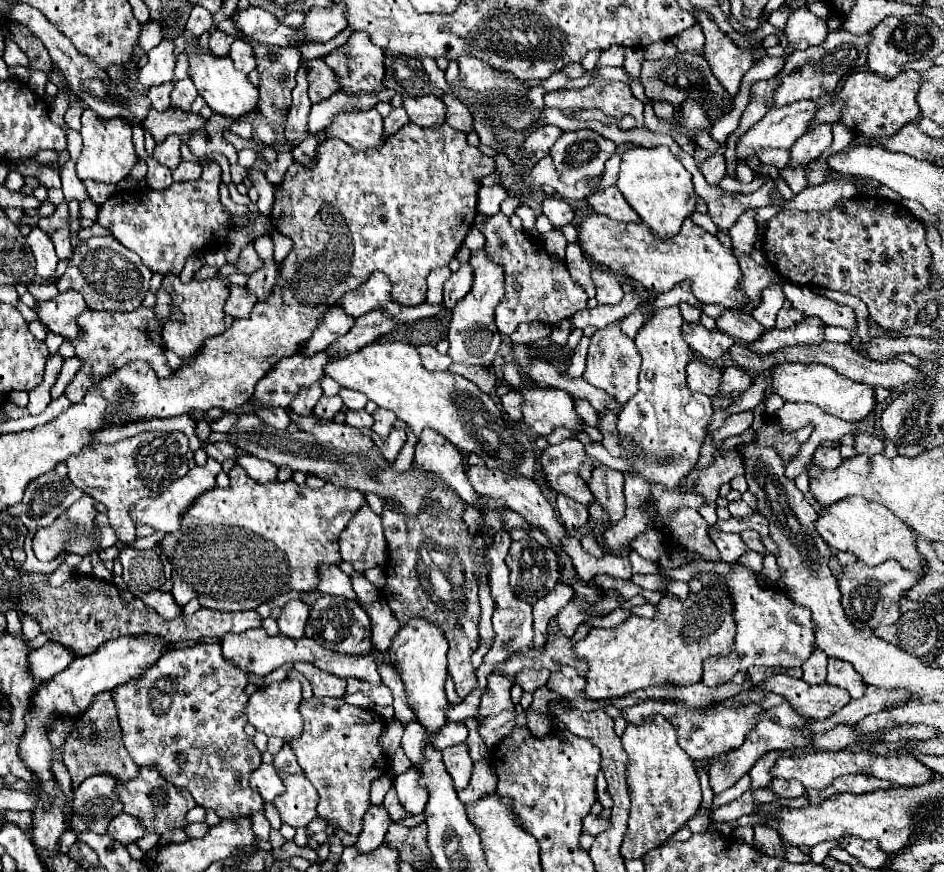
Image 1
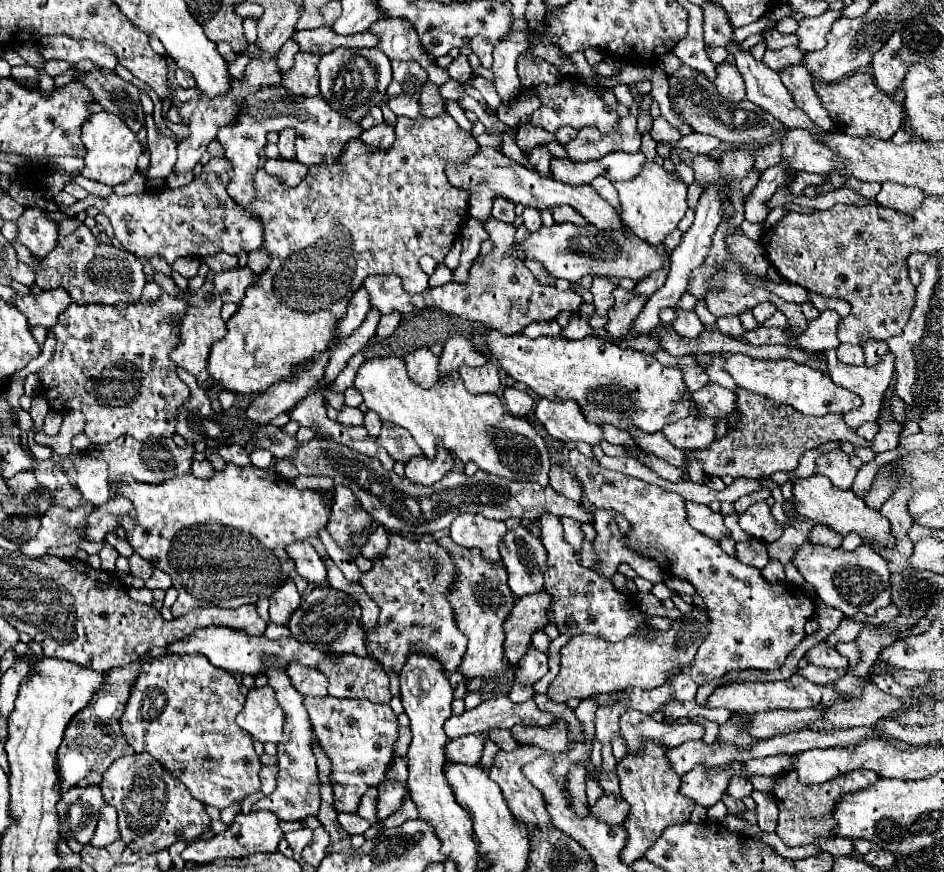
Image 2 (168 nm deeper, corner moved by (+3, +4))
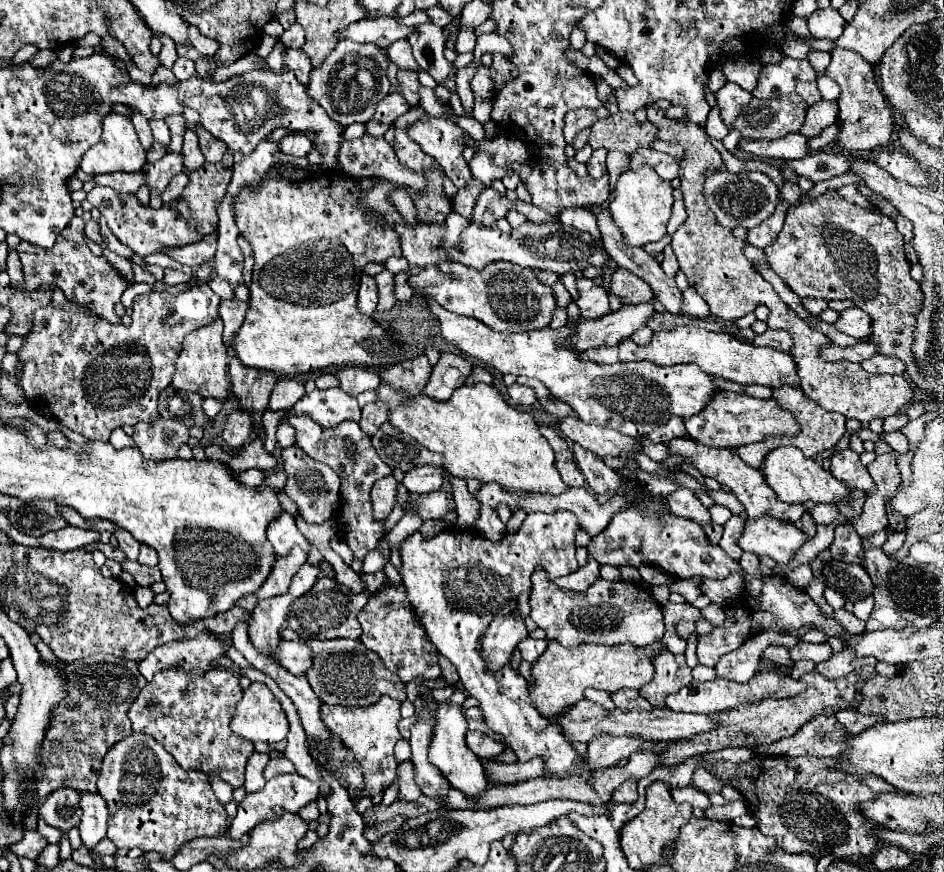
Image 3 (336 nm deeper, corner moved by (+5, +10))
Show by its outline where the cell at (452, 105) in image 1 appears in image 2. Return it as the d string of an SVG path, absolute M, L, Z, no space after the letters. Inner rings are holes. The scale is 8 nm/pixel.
M432 82L424 84L422 94L420 94L420 104L422 104L424 116L438 116L438 114L444 114L444 110L446 110L446 102L440 96L438 86Z

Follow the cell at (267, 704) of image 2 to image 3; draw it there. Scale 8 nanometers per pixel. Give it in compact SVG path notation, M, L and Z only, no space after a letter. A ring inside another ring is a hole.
M254 682L244 690L232 720L232 732L250 742L274 744L286 738L286 714L266 684Z

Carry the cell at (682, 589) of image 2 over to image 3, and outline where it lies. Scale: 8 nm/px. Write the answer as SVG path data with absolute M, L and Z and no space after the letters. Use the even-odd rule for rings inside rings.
M732 572L724 580L704 578L700 588L704 590L706 596L710 596L712 602L716 602L718 606L726 606L744 594L744 578L740 572Z

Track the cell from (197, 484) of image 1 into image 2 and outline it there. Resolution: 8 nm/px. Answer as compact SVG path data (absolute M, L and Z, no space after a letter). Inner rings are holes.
M110 498L104 506L94 508L88 518L88 528L84 530L86 540L102 542L110 530L118 528L122 514L130 514L130 502L126 502L126 498Z

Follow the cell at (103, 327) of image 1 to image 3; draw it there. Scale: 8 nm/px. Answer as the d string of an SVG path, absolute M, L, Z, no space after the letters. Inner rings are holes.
M206 282L196 284L196 286L188 288L186 292L180 292L178 296L172 296L172 294L168 294L168 292L142 294L142 296L136 296L136 298L134 298L134 304L132 304L132 324L130 324L130 326L124 326L124 324L114 326L114 324L106 322L104 318L100 318L100 316L96 316L96 314L86 314L86 312L76 314L76 312L56 310L52 304L46 306L46 308L40 308L40 310L34 312L32 332L28 332L28 334L24 336L24 346L16 352L16 356L20 358L20 364L18 364L18 372L20 372L20 376L18 376L18 386L22 388L24 398L26 398L26 402L28 402L32 408L40 410L42 414L54 416L60 424L64 424L66 428L82 434L82 436L88 438L88 440L94 440L94 438L96 438L96 440L100 440L100 438L106 440L114 428L122 428L122 426L126 426L126 424L134 426L134 424L138 424L140 420L142 420L142 422L150 422L150 420L158 418L158 410L156 410L156 408L158 408L158 394L160 394L160 390L164 390L164 388L170 384L170 380L172 380L174 362L176 362L176 356L180 354L184 336L190 334L190 332L194 332L194 330L198 330L198 328L204 328L204 326L208 326L212 320L216 320L216 318L218 318L218 306L220 306L220 302L222 302L222 298L220 298L218 294L214 294L212 288L210 288Z

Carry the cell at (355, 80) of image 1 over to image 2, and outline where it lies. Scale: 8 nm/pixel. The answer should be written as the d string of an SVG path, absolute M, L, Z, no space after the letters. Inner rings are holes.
M338 48L330 54L320 56L318 62L320 94L330 102L330 106L348 116L350 120L362 120L372 106L386 102L386 88L392 82L390 60L380 50L370 48Z

